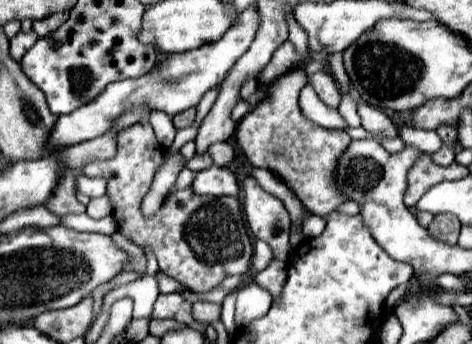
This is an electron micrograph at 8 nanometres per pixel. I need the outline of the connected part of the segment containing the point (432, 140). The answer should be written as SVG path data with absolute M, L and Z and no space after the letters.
M402 125L400 137L408 145L416 145L422 153L434 153L442 147L442 139L438 137L436 131L422 131L422 129L412 129L410 125Z

